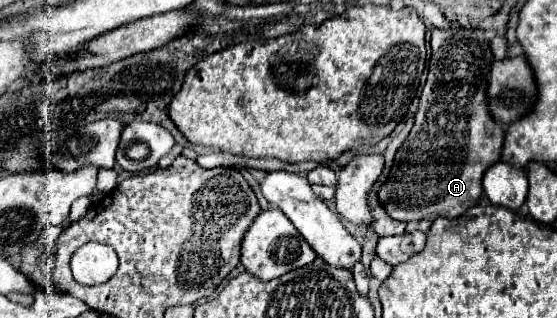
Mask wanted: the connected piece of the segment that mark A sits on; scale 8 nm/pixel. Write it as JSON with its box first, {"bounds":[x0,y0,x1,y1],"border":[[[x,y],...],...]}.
{"bounds":[378,27,504,221],"border":[[[450,27],[446,31],[432,31],[432,57],[428,65],[428,79],[420,95],[416,123],[404,145],[396,151],[394,165],[378,191],[378,201],[386,213],[396,221],[422,221],[448,217],[458,219],[482,199],[482,177],[488,167],[500,161],[504,129],[498,125],[486,107],[486,75],[492,65],[492,51],[482,31]]]}

